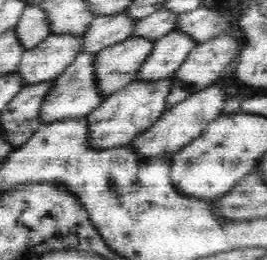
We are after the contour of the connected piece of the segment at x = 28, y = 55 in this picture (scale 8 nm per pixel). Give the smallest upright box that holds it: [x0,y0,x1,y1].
[16,33,83,86]

